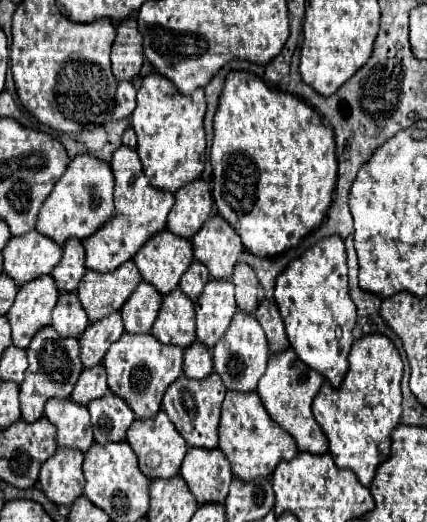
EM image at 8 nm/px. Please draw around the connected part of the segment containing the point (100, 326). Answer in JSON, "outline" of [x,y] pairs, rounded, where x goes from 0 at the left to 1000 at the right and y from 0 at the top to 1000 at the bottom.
{"outline":[[[258,600],[253,607],[239,607],[239,615],[220,615],[201,626],[201,634],[187,646],[187,684],[197,703],[230,699],[253,672],[253,665],[290,638],[286,607],[281,600]]]}

